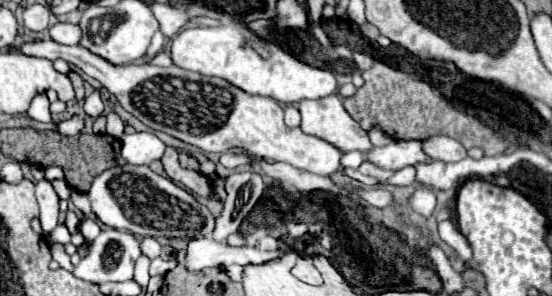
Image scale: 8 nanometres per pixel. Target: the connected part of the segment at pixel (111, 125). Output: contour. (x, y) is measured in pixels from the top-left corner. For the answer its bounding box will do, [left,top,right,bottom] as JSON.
[106,112,123,137]

